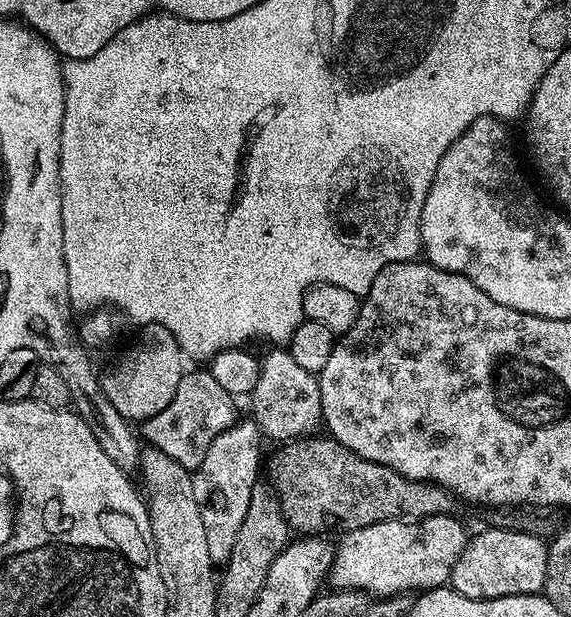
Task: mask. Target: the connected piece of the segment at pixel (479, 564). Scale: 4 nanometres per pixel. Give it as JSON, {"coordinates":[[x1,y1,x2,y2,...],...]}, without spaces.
{"coordinates":[[488,527,482,533,473,533,465,545,463,555,453,568,451,587,467,599,495,599,524,593,540,594,547,579,549,546,542,538,521,533,518,529]]}

